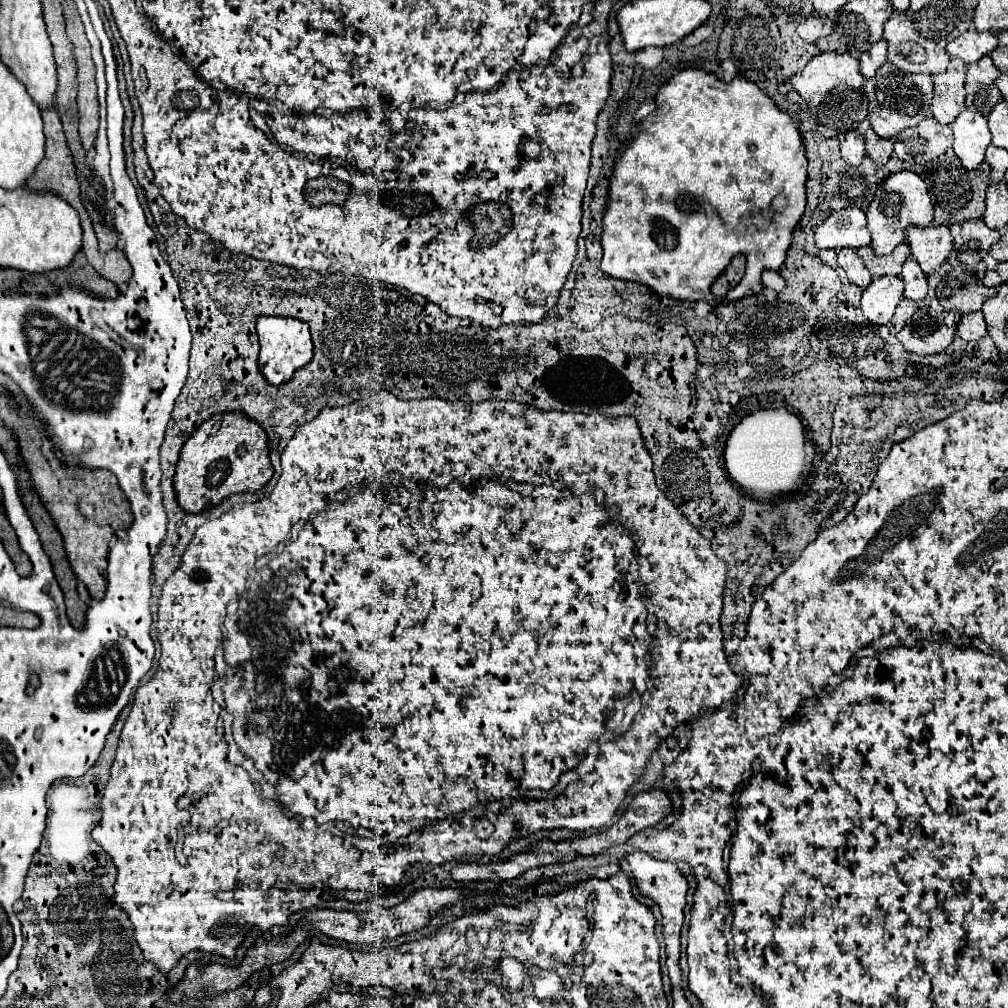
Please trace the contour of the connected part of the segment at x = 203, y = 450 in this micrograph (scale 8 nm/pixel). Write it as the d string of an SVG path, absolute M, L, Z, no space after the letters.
M217 413L205 421L183 445L173 489L185 513L203 513L235 493L255 493L273 477L267 435L263 427L243 413Z

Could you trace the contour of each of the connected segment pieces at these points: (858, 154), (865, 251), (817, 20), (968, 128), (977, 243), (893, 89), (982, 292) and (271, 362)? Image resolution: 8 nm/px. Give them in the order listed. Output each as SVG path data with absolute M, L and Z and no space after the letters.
M845 133L845 141L841 143L841 157L847 165L859 165L865 157L865 147L863 147L863 135L861 133Z
M903 241L895 247L893 253L889 255L875 255L873 249L867 245L867 247L859 247L857 249L857 255L859 259L863 261L863 265L873 273L873 275L899 275L901 273L901 267L903 267L903 261L909 257L909 245Z
M809 15L807 21L803 21L797 27L797 33L801 39L805 39L807 43L815 43L821 37L827 37L833 33L833 23L827 17L819 17L819 15Z
M965 109L951 123L951 129L955 155L961 159L965 169L975 169L983 161L985 149L991 145L987 117Z
M971 219L957 225L951 225L951 235L955 239L957 259L965 265L979 263L989 247L1001 239L999 231L985 225L983 219Z
M891 63L877 69L875 77L867 79L863 93L869 99L869 123L879 137L893 137L907 127L915 127L921 119L929 117L929 105L933 97L933 81L929 75L899 73Z
M953 267L937 285L937 299L943 309L957 309L959 313L969 313L981 309L983 301L993 297L997 291L985 287L975 273Z
M259 317L257 319L259 335L259 371L271 385L281 385L293 377L293 373L305 367L313 357L313 343L309 335L309 325L293 317Z

